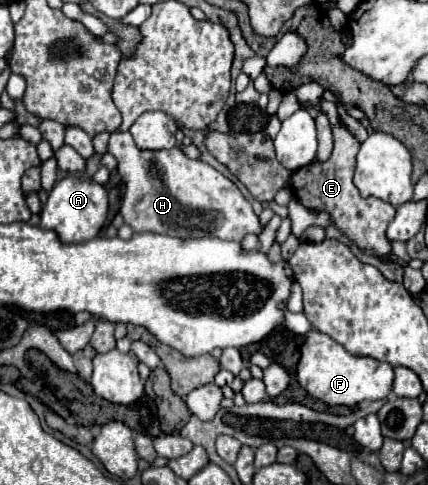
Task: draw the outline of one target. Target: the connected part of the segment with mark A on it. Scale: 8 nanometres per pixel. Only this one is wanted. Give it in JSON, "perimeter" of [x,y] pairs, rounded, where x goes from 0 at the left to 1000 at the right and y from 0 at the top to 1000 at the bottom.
{"perimeter":[[[159,363],[117,392],[112,416],[103,421],[93,437],[93,470],[131,474],[145,499],[196,499],[210,491],[224,491],[234,470],[250,454],[255,431],[252,396],[238,379],[210,371],[210,367],[178,367]]]}

